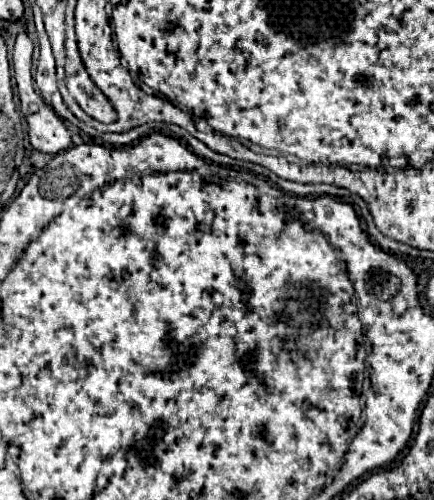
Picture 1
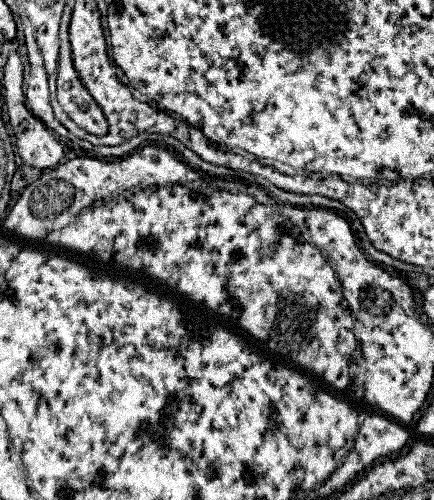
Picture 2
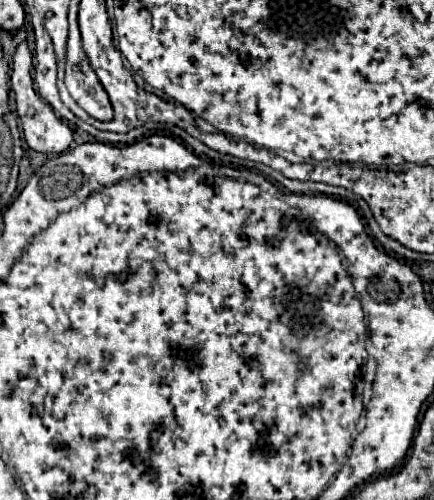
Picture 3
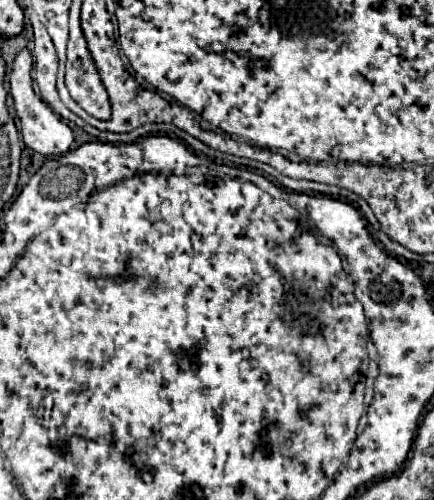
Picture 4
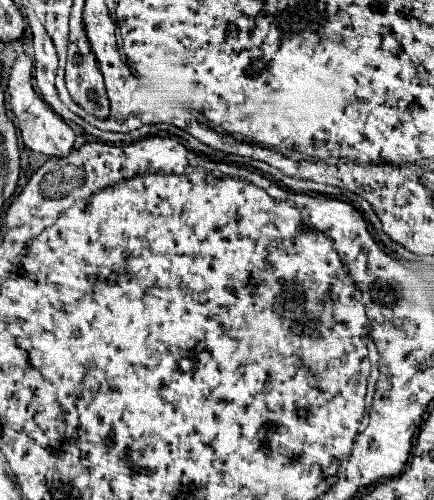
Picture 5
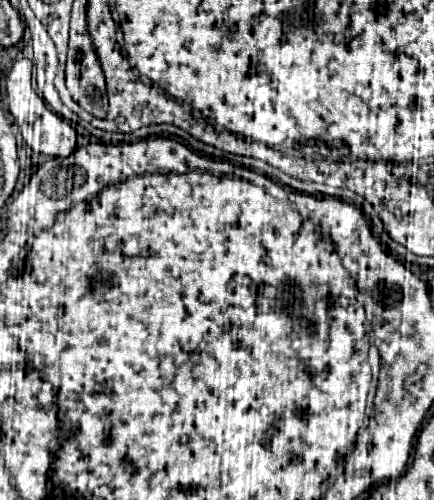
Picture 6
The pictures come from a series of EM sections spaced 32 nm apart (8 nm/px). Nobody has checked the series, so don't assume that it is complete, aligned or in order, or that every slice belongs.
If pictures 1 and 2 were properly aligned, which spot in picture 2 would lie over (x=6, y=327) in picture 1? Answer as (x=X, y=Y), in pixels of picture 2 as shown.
(x=18, y=304)

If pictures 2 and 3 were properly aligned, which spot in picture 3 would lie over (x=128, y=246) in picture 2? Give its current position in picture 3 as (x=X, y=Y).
(x=140, y=224)

